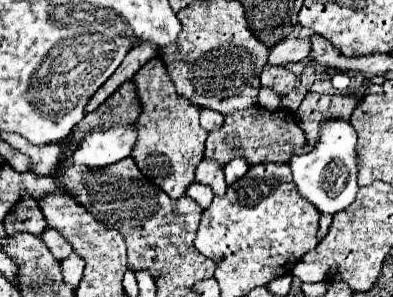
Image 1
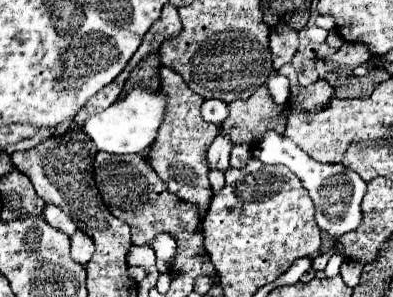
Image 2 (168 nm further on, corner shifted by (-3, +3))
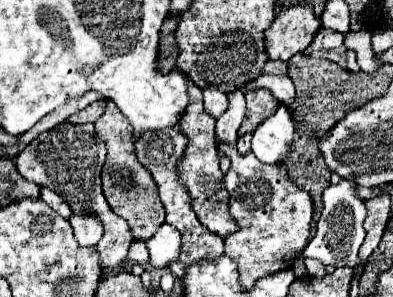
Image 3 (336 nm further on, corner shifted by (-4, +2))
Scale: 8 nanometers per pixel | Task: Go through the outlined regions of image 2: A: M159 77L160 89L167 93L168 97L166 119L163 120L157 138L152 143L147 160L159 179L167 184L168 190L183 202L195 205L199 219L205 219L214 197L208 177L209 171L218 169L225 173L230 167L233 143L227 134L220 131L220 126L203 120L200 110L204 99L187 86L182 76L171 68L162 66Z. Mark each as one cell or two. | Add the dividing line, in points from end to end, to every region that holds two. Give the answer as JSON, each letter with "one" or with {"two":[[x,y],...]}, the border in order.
{"A":{"two":[[219,130],[206,152],[206,162],[210,168]]}}

